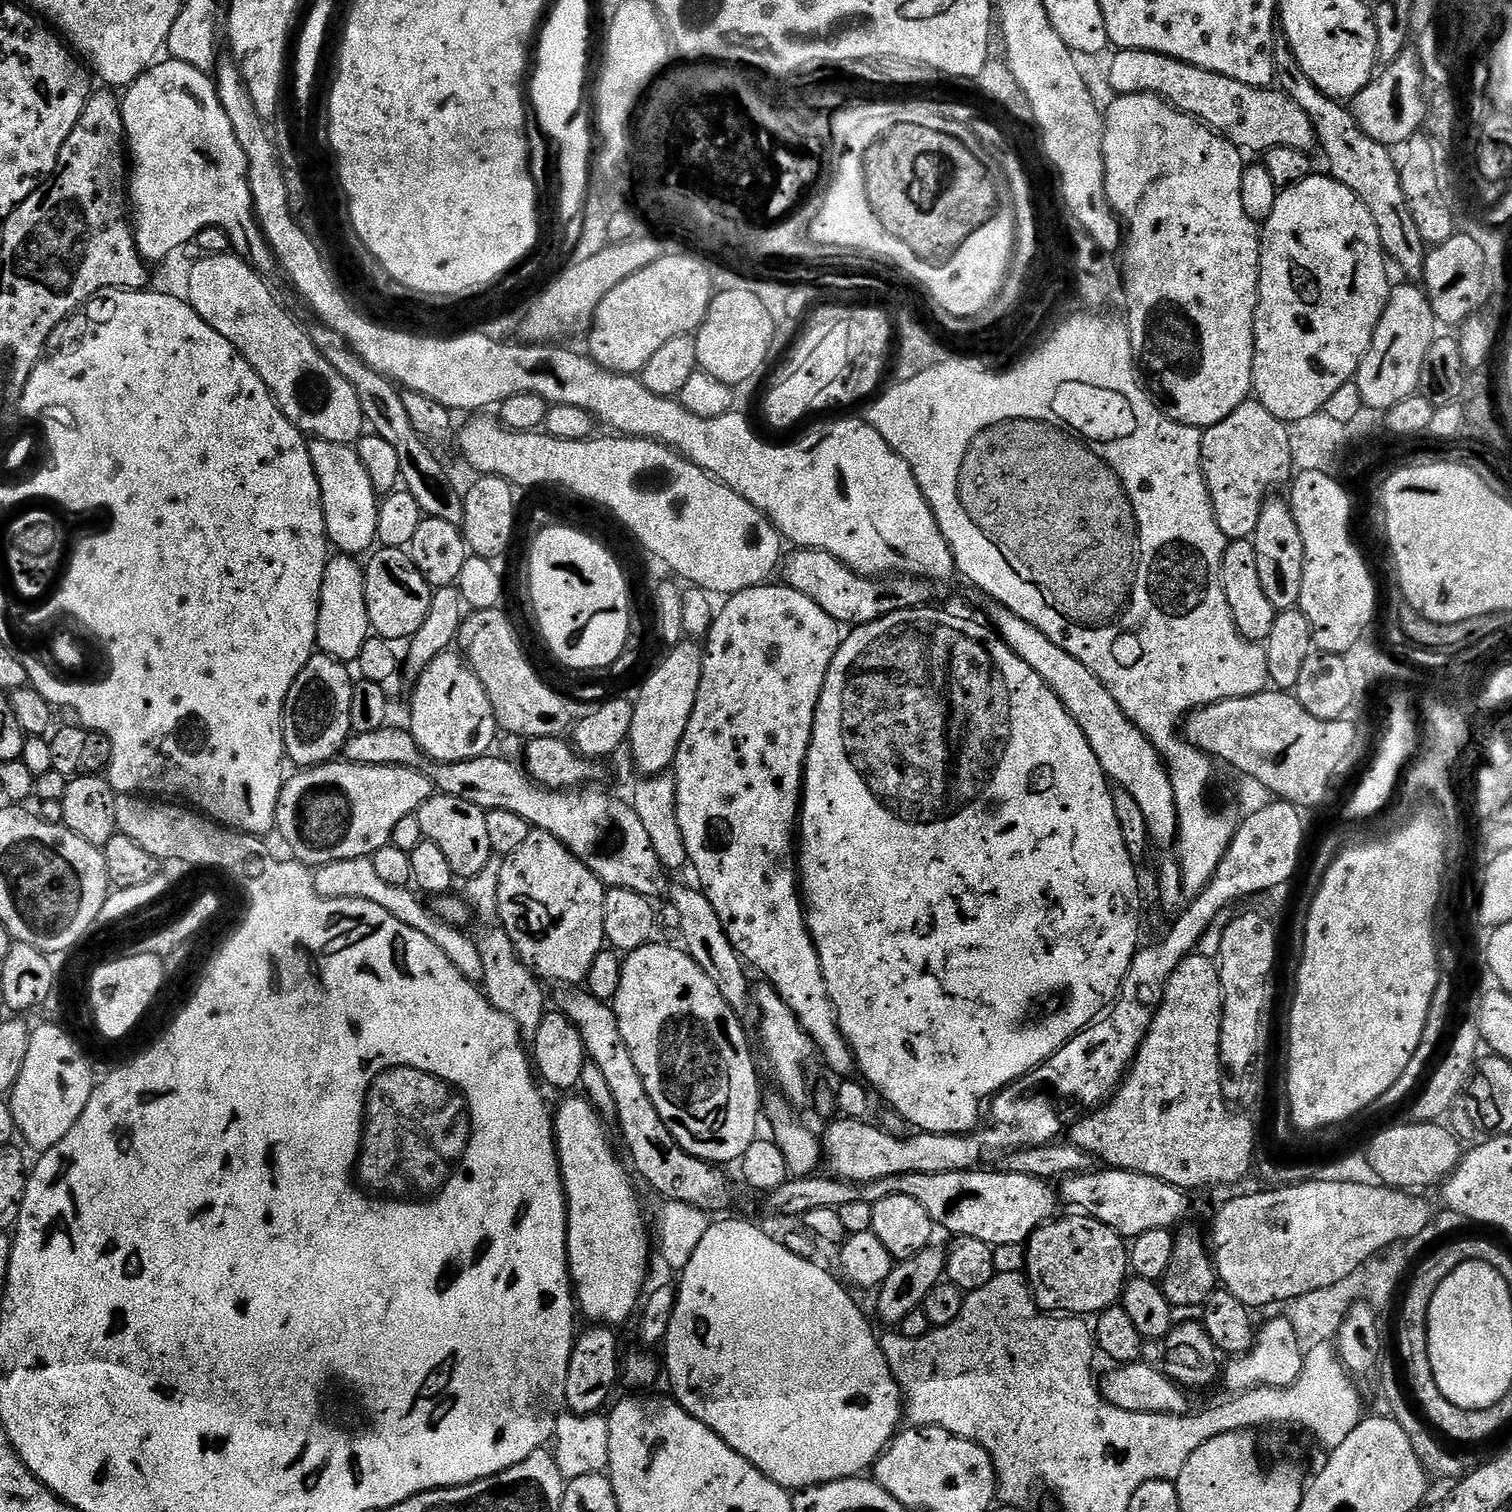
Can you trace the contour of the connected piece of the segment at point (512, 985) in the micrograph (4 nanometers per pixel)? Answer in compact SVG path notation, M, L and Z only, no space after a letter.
M494 854L478 874L467 879L464 896L472 911L474 922L476 920L478 924L478 932L475 932L474 939L482 956L482 965L484 965L484 972L480 976L481 981L484 981L482 991L496 1010L501 1010L502 1014L514 1019L520 1036L523 1037L525 1043L530 1044L538 1036L538 1029L542 1024L542 1018L548 1011L548 1005L546 1005L546 998L541 988L543 987L541 981L521 962L513 943L510 942L509 935L506 934L501 924L498 910L498 883L503 865L503 857Z

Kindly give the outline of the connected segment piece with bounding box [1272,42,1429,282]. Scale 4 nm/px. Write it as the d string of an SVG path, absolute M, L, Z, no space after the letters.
M1280 42L1275 45L1272 57L1274 58L1274 70L1276 71L1275 83L1279 91L1287 94L1298 106L1302 108L1310 118L1310 122L1316 131L1316 143L1319 151L1324 151L1328 159L1327 171L1342 186L1350 186L1354 194L1370 210L1374 218L1374 226L1378 226L1378 238L1384 247L1385 257L1393 265L1396 264L1405 272L1407 279L1412 282L1420 282L1424 279L1424 263L1429 254L1418 230L1417 222L1410 214L1410 208L1406 204L1406 197L1402 192L1400 181L1400 167L1397 157L1391 156L1389 145L1374 142L1374 138L1367 136L1358 126L1351 111L1341 101L1327 96L1310 78L1306 78L1306 70L1298 66L1298 58L1288 49L1287 43Z

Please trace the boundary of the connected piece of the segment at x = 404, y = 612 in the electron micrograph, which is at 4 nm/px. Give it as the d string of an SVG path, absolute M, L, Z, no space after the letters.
M377 547L367 560L364 568L364 589L371 631L383 640L411 640L412 635L422 626L422 622L426 622L433 589L428 587L426 578L422 578L422 574L414 566L411 555L403 548Z

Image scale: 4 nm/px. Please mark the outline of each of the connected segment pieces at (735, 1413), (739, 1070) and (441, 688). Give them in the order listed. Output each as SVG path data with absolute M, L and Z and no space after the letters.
M720 1220L717 1224L716 1221L709 1223L708 1229L689 1260L689 1264L679 1273L680 1288L678 1287L678 1291L676 1292L676 1305L672 1311L672 1317L670 1318L670 1330L666 1334L666 1338L662 1345L662 1351L664 1351L664 1356L662 1355L662 1364L666 1369L666 1380L668 1376L668 1384L672 1387L673 1392L671 1392L671 1395L674 1397L676 1403L681 1404L681 1406L694 1418L698 1418L698 1422L702 1422L702 1426L714 1430L714 1434L718 1434L718 1438L722 1438L722 1442L726 1442L726 1446L730 1446L735 1452L742 1454L742 1458L746 1458L746 1462L750 1462L754 1465L766 1478L770 1478L778 1486L782 1486L789 1490L816 1488L820 1484L829 1484L835 1480L851 1480L859 1477L861 1474L867 1473L864 1471L866 1471L867 1468L869 1471L869 1469L875 1465L876 1459L883 1454L884 1449L888 1447L888 1443L892 1441L892 1437L896 1435L898 1429L901 1427L902 1417L904 1415L904 1398L901 1396L898 1382L894 1378L894 1374L886 1362L886 1354L880 1349L880 1341L877 1333L872 1333L872 1328L868 1325L868 1320L864 1317L863 1310L852 1301L851 1294L853 1295L853 1293L849 1291L835 1275L832 1277L826 1269L819 1268L817 1264L815 1259L807 1260L806 1258L796 1257L794 1254L788 1252L777 1237L775 1240L774 1237L767 1236L758 1225L751 1224L748 1220Z
M646 943L638 950L629 952L623 957L624 965L622 966L622 978L618 982L618 994L610 1002L610 1007L618 1018L618 1030L622 1034L622 1042L626 1042L626 1050L630 1050L630 1058L634 1058L634 1066L638 1074L642 1074L642 1082L646 1086L646 1094L650 1094L650 1102L654 1102L658 1114L662 1114L678 1146L692 1156L698 1157L699 1160L708 1161L713 1166L729 1166L728 1164L732 1163L735 1165L744 1159L746 1150L750 1150L750 1146L758 1138L756 1123L762 1120L760 1080L756 1077L756 1064L752 1061L752 1048L748 1045L747 1034L744 1033L745 1025L740 1017L734 1014L734 1010L730 1010L726 998L718 994L718 986L714 986L714 982L706 978L702 966L698 966L698 962L694 962L694 958L690 958L683 947L671 948L668 944L656 943Z
M449 650L434 658L415 684L410 731L414 742L418 742L429 760L453 764L486 756L493 751L492 743L498 733L494 706L490 706L482 682L478 682L474 670L468 667L459 651Z

